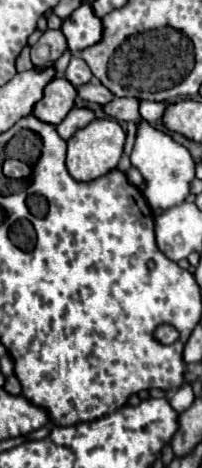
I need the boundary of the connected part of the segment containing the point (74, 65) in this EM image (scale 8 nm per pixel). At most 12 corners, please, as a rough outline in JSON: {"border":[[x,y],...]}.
{"border":[[71,57],[65,77],[81,87],[91,81],[91,69],[83,59]]}

